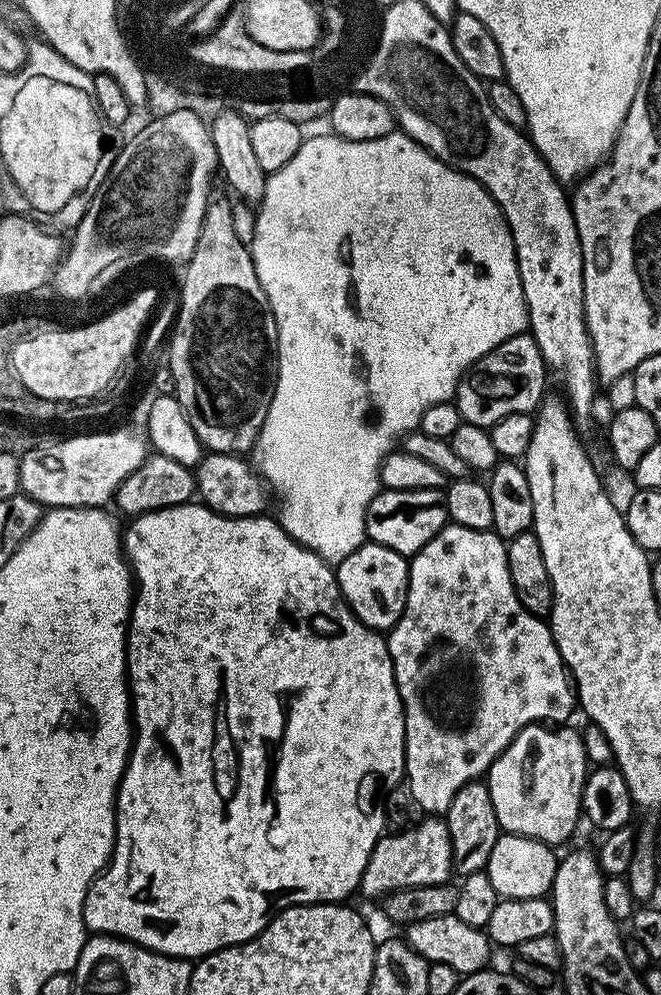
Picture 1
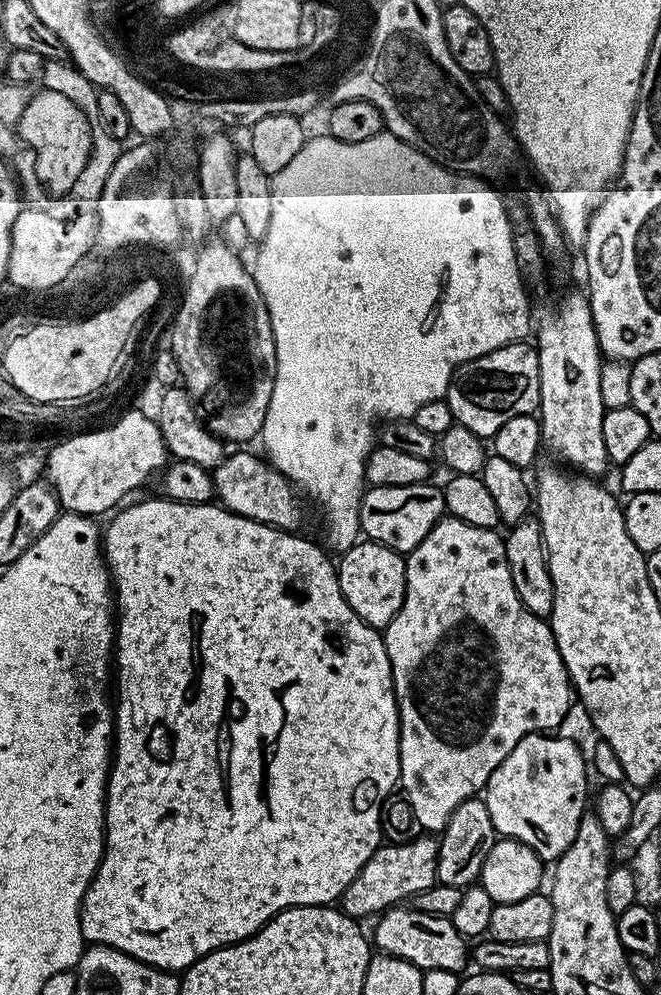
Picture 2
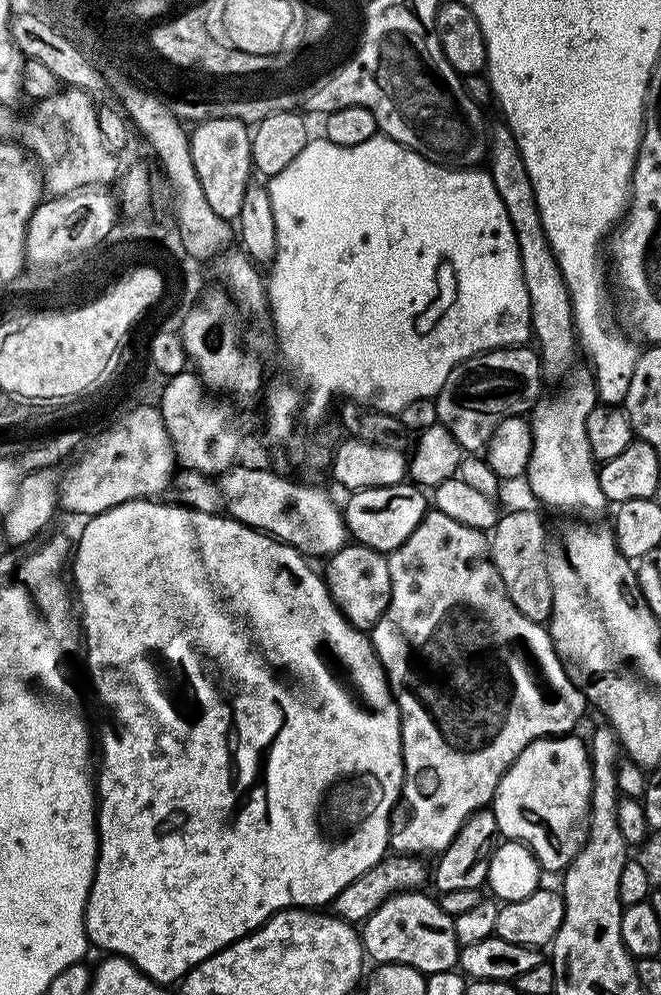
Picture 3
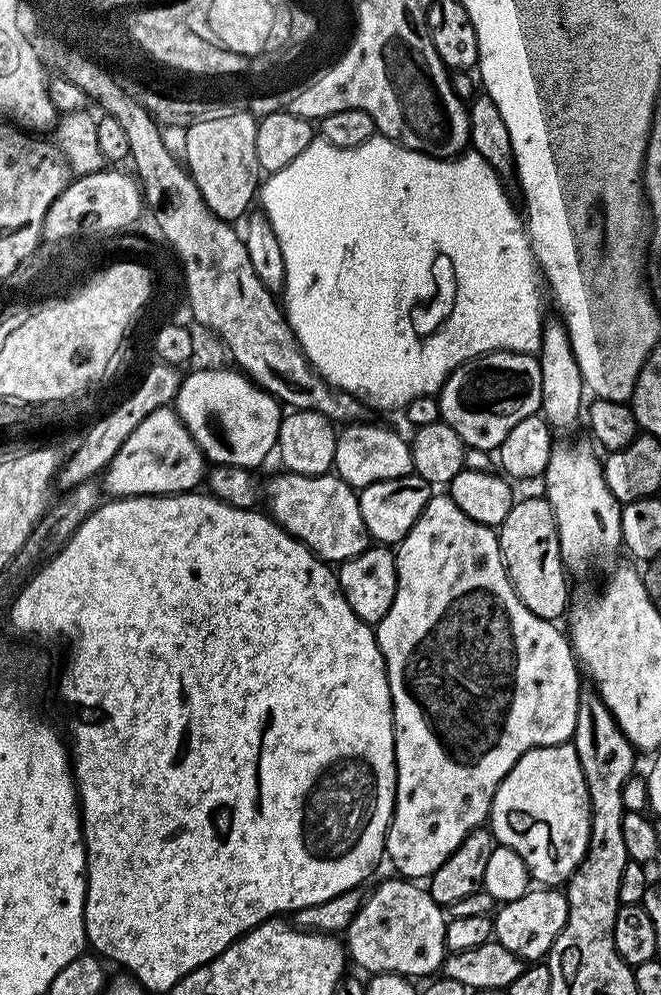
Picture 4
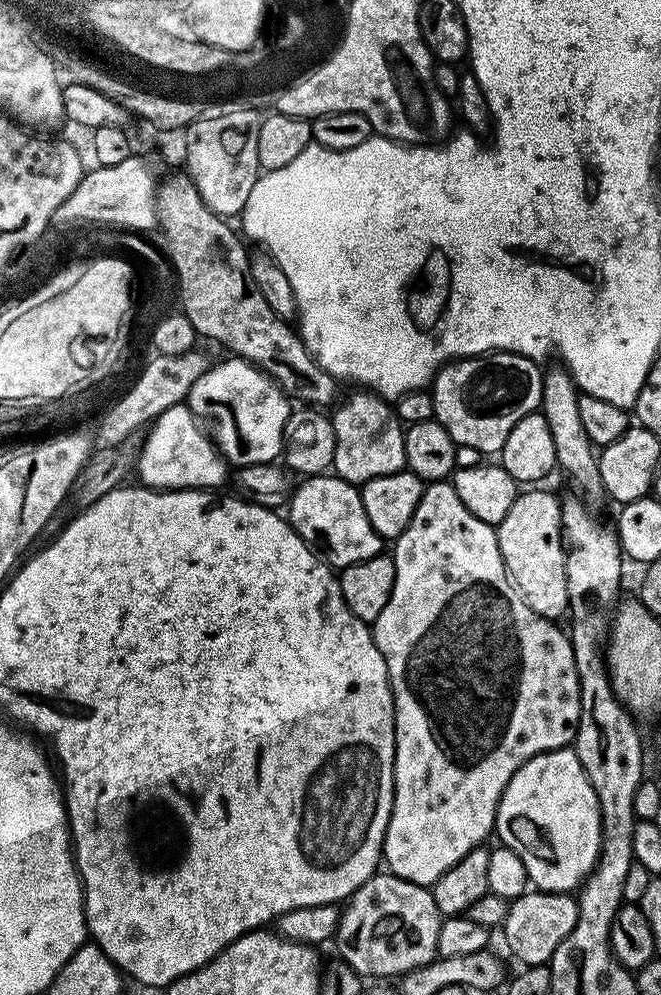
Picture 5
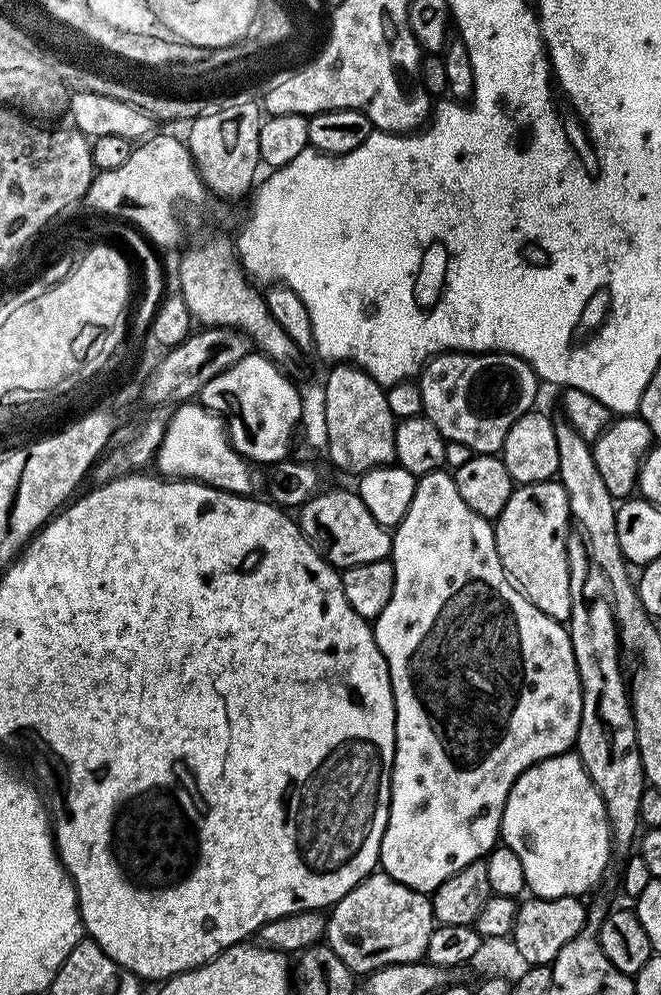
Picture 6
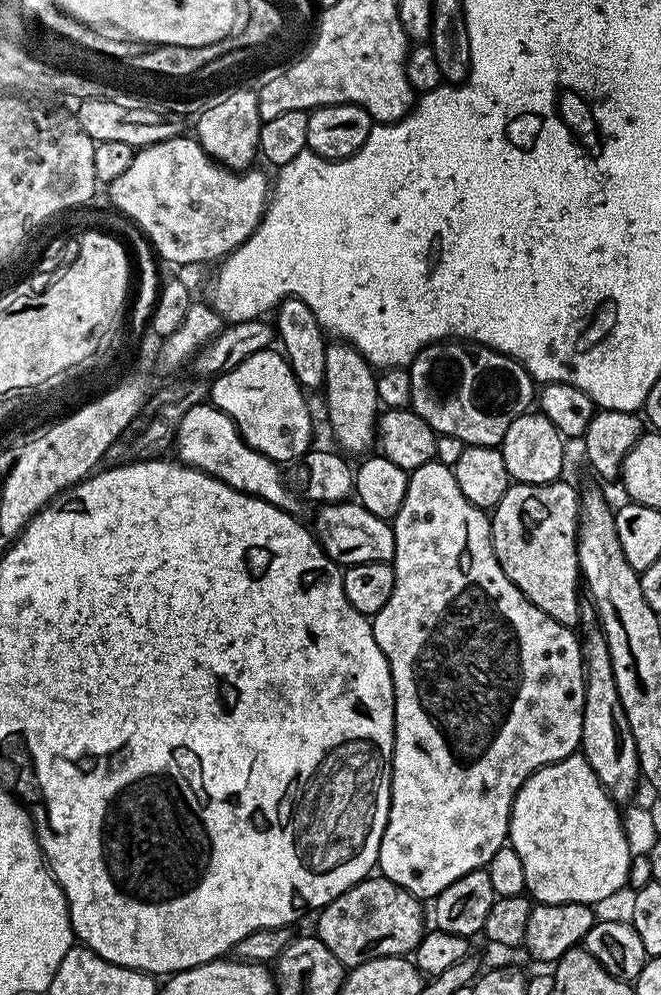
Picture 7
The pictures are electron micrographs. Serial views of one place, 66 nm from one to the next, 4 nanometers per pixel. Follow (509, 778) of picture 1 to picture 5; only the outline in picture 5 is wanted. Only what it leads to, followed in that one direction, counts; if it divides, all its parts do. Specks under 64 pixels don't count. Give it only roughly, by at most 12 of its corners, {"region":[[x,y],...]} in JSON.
{"region":[[571,747],[512,775],[495,835],[542,892],[600,857],[600,803]]}

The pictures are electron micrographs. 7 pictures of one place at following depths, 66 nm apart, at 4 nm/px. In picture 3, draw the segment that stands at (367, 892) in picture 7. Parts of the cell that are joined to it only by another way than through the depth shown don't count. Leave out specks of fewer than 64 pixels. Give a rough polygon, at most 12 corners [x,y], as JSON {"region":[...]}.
{"region":[[420,890],[389,896],[362,925],[376,964],[453,970],[454,919]]}

